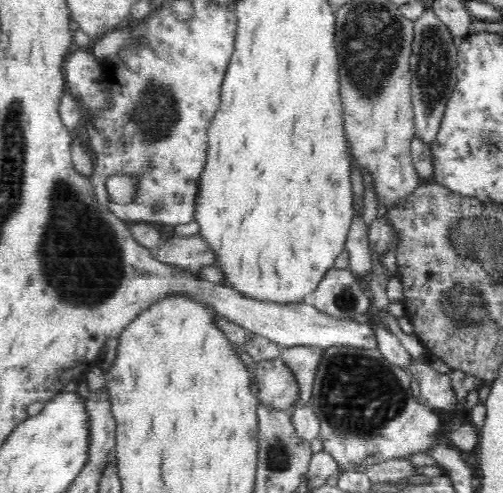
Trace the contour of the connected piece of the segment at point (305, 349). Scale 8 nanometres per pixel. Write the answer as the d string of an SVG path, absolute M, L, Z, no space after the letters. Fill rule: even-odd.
M295 345L280 349L280 357L293 371L301 389L301 396L295 407L310 406L312 388L323 350L323 347L313 345Z

